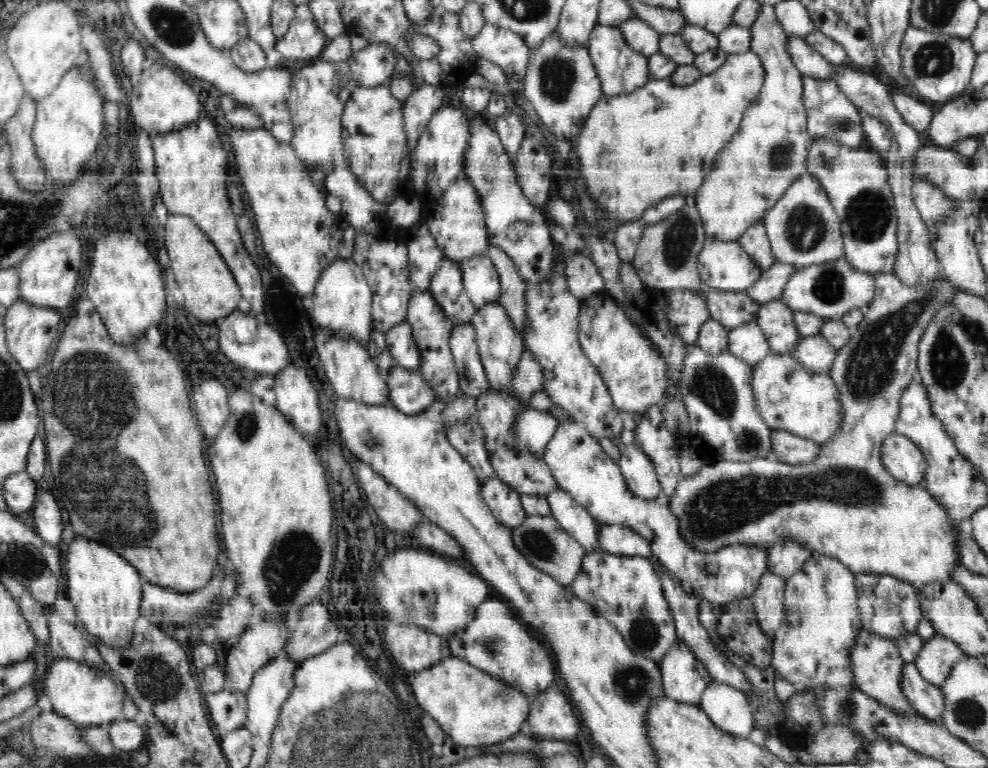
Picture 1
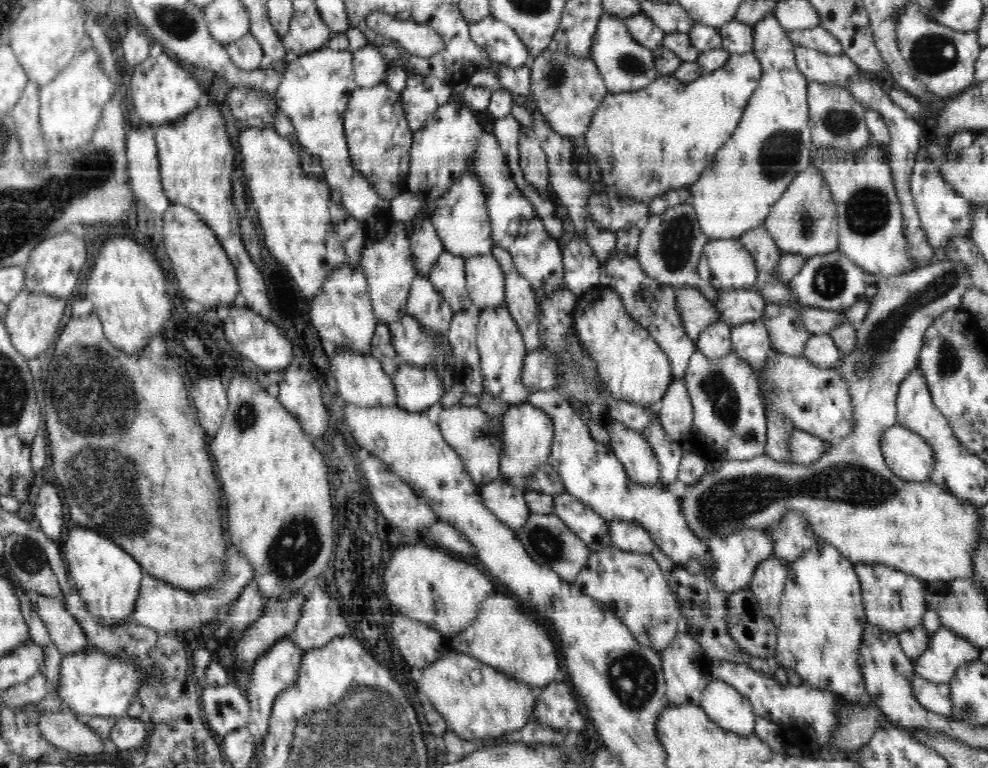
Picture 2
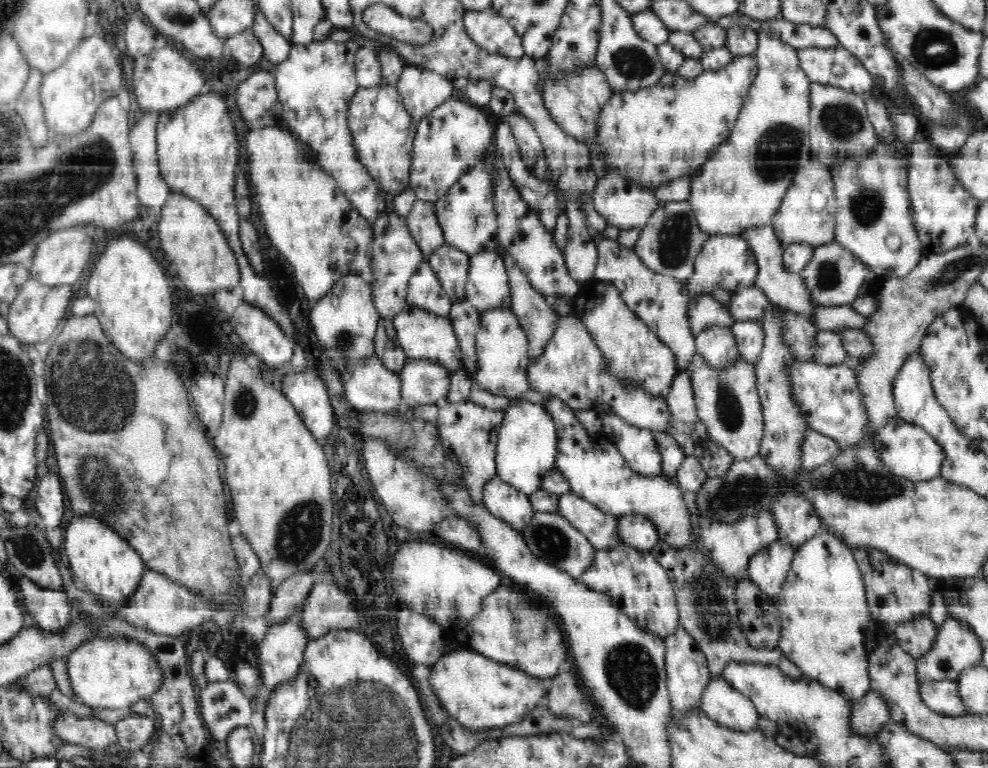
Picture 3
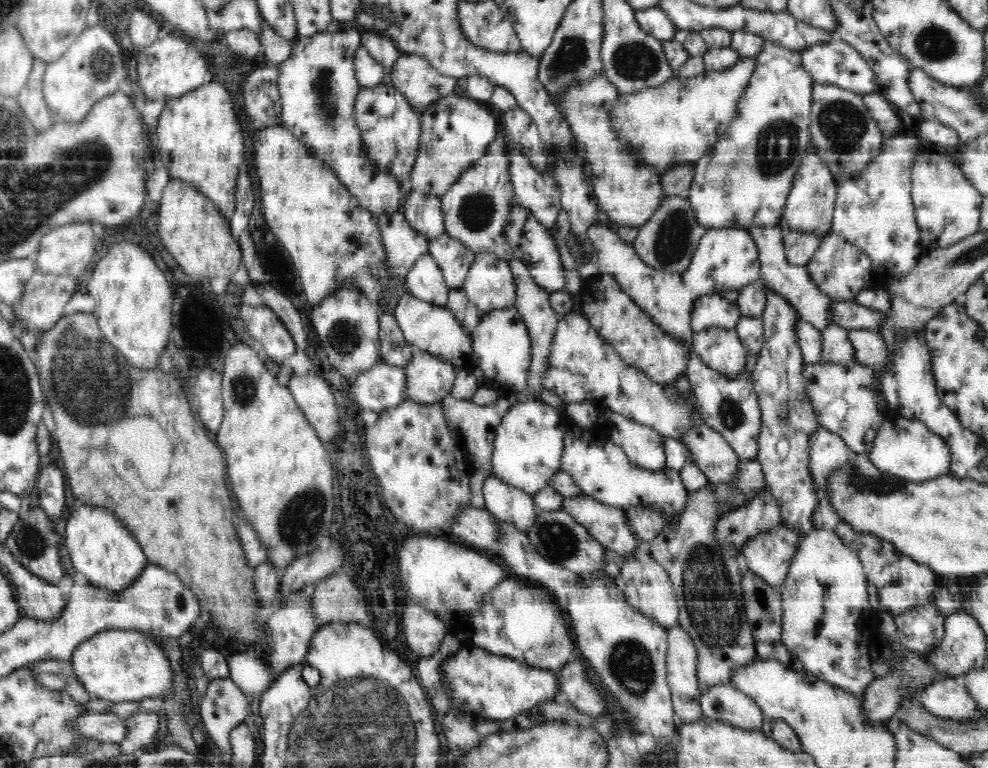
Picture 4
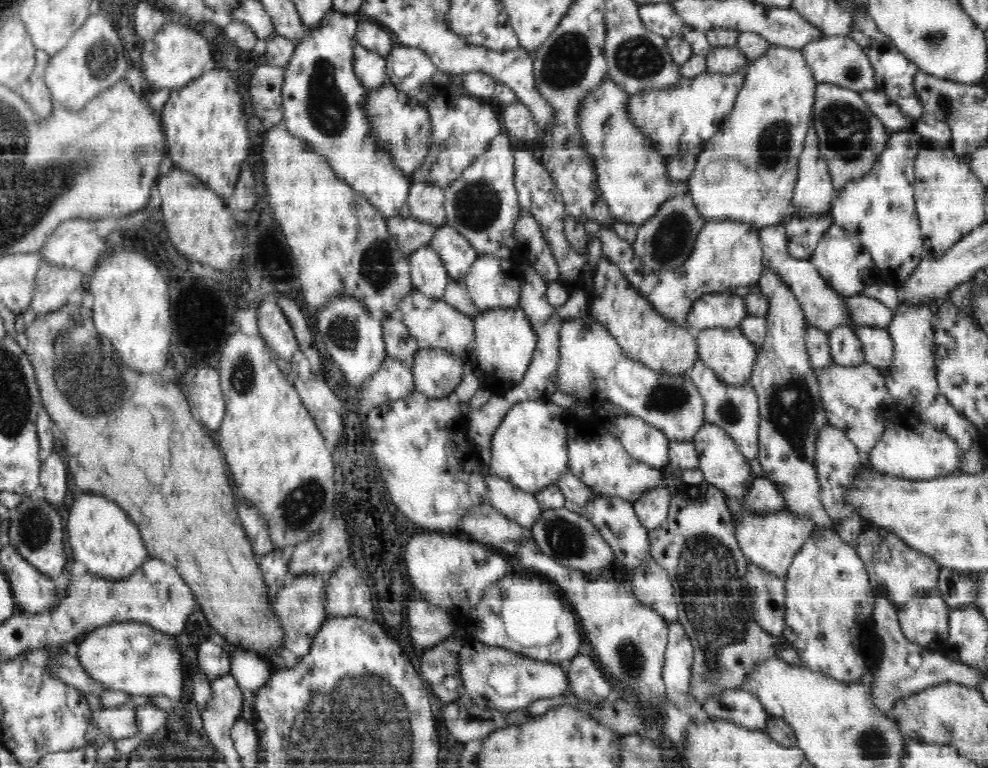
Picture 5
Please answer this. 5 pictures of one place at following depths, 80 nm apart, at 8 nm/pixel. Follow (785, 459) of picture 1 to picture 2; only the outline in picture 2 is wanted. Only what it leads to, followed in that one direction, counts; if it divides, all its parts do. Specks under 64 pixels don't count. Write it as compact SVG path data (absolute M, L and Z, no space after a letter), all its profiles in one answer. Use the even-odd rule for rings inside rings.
M798 429L792 432L788 445L790 445L790 462L808 465L820 460L832 443Z

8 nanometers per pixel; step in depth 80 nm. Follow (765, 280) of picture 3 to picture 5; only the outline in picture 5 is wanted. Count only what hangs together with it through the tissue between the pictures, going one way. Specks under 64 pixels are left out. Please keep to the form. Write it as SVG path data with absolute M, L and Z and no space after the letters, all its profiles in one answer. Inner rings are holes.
M784 224L762 227L758 229L758 233L760 233L762 250L764 251L762 259L764 259L765 268L769 268L779 278L781 284L784 284L789 292L792 292L809 325L827 333L834 330L836 326L848 326L853 330L858 327L852 325L852 319L850 319L848 309L846 309L845 298L833 292L832 288L829 288L828 284L821 280L816 269L813 268L812 261L790 256Z

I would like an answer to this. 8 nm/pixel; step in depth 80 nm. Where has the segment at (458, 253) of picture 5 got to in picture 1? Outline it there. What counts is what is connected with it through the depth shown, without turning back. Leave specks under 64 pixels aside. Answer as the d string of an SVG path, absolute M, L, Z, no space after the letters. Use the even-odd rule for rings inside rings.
M445 257L430 281L429 292L448 316L452 326L462 326L472 320L478 308L465 292L464 281L457 260Z

